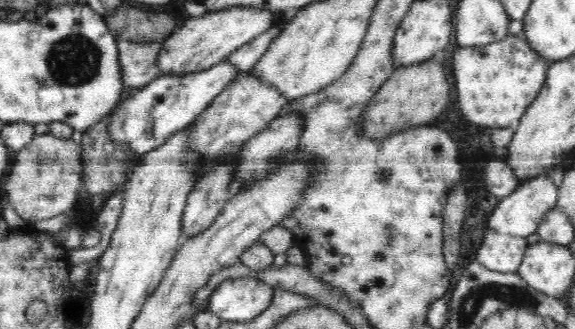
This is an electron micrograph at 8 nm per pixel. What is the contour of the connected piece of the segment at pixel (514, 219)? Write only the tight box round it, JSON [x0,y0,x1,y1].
[488,177,558,238]

